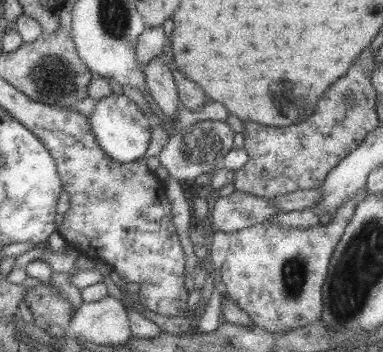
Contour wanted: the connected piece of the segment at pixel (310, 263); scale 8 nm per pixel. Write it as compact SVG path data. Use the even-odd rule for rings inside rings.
M364 187L343 201L326 224L312 228L292 228L265 221L235 232L212 233L207 247L208 266L220 271L227 298L253 321L253 326L283 334L320 320L322 286L331 252L355 205L367 193Z

